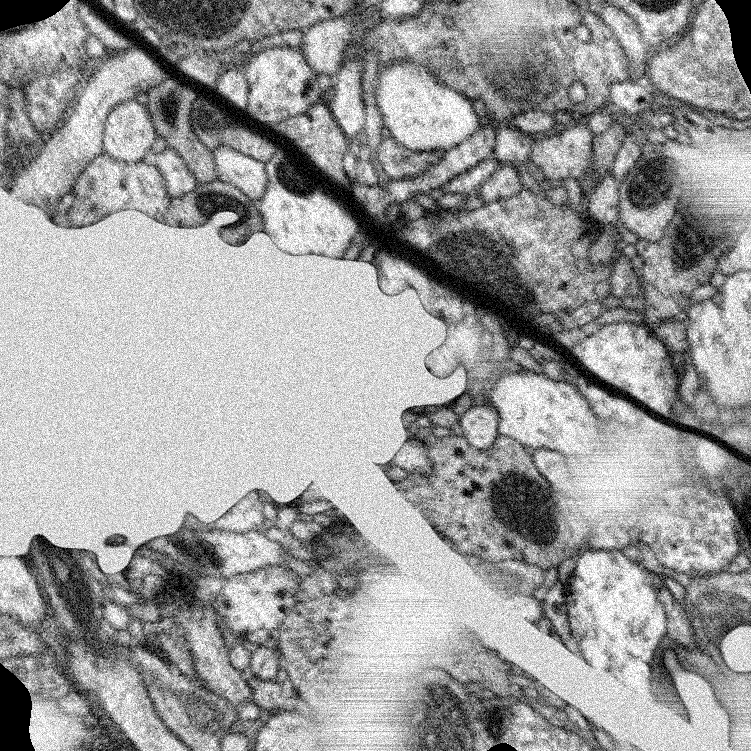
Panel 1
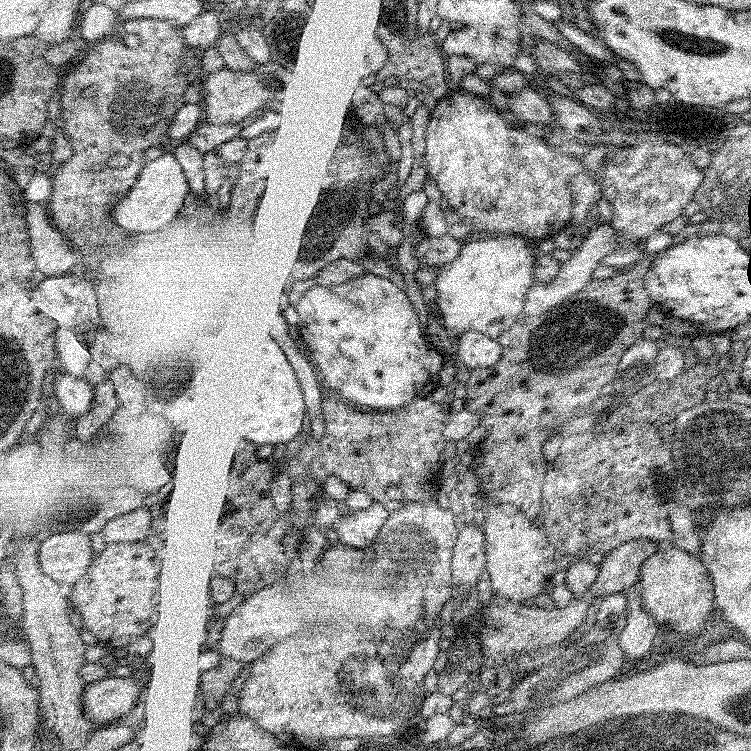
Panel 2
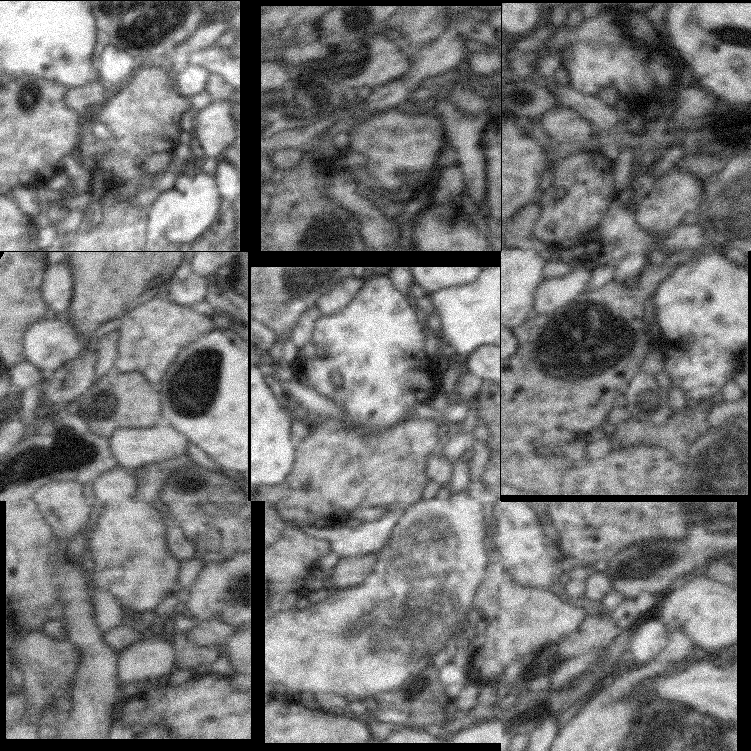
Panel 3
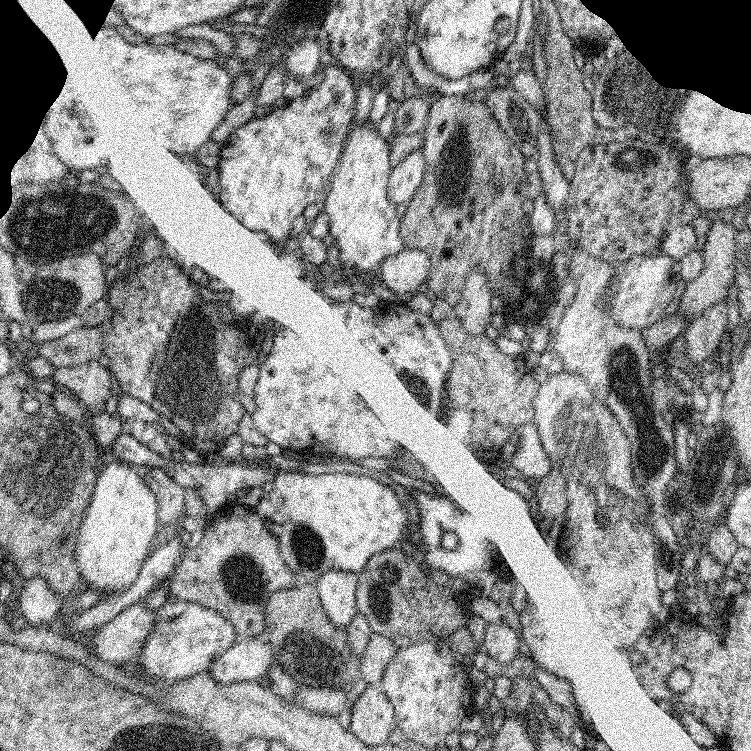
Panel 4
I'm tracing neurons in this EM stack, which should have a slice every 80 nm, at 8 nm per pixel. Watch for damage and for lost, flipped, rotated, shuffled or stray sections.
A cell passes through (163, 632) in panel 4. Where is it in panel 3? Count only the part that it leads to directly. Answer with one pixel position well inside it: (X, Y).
(53, 342)

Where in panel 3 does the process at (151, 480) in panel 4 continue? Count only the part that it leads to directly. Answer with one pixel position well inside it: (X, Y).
(215, 246)

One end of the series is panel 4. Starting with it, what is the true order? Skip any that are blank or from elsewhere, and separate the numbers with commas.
4, 1, 2, 3

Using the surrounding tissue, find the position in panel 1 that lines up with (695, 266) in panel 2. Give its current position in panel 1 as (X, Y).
(619, 598)

